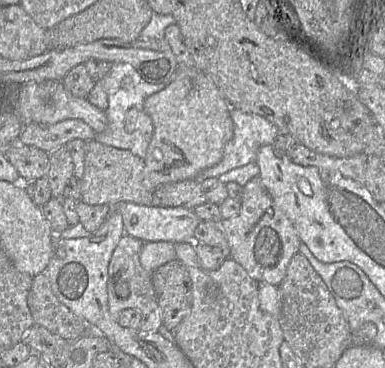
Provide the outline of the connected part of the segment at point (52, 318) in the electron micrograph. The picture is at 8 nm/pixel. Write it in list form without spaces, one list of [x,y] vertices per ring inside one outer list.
[[[45,273],[33,277],[27,302],[34,324],[69,341],[87,333],[88,324],[59,301]]]

